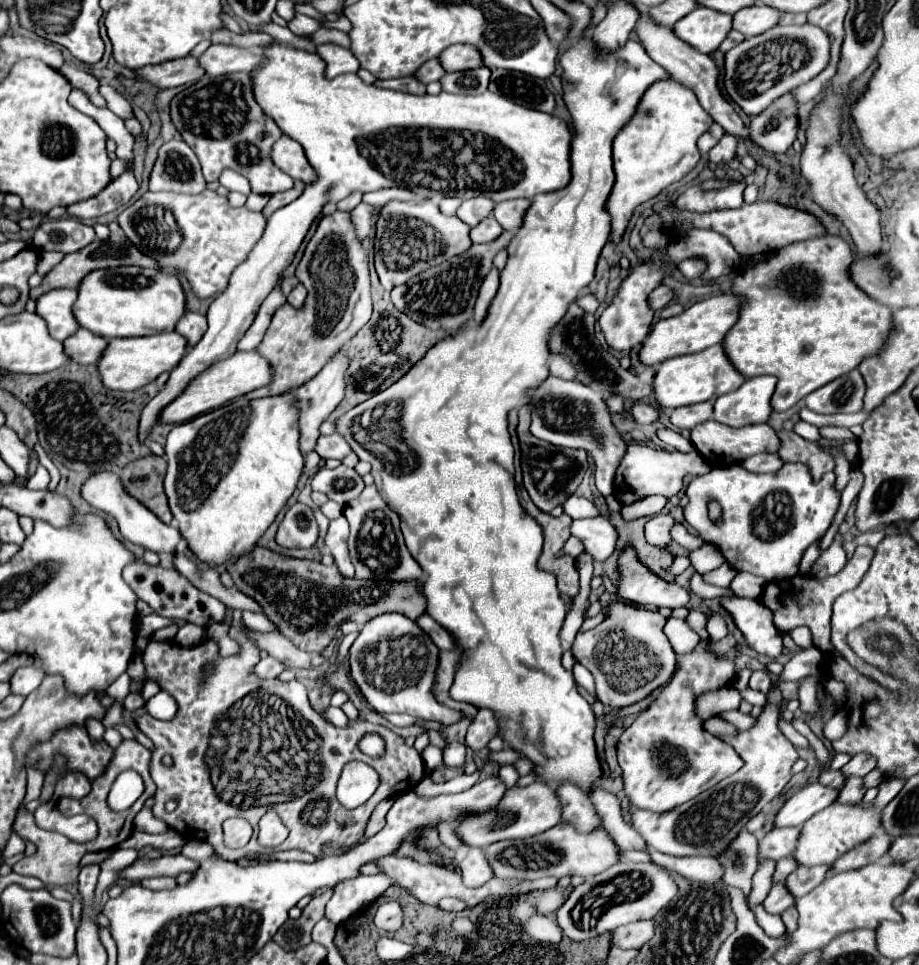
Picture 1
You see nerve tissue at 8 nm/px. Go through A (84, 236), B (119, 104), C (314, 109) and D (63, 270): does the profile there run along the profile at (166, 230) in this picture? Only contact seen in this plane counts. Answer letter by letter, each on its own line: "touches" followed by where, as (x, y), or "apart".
A: apart
B: apart
C: touches (244, 259)
D: touches (137, 248)

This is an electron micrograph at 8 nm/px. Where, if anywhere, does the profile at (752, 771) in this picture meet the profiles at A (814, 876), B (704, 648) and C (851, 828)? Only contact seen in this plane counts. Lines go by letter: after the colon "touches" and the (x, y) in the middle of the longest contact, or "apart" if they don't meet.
A: apart
B: touches (705, 790)
C: apart

